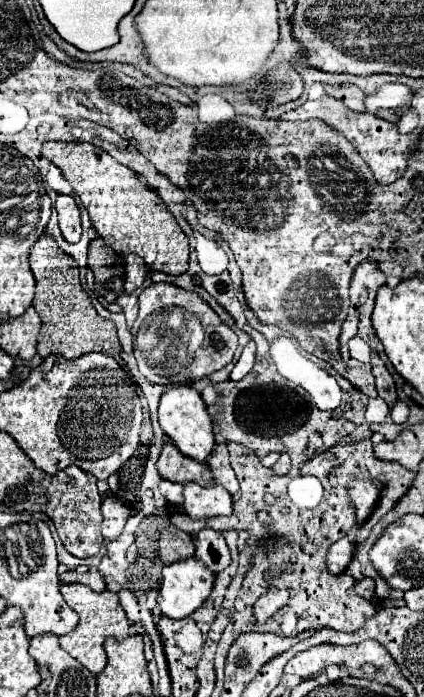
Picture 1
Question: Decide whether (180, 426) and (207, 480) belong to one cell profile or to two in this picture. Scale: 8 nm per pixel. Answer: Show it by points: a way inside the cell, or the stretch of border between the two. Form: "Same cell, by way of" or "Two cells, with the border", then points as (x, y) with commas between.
Two cells, with the border (168, 439), (174, 442), (174, 445), (186, 457), (205, 462)

